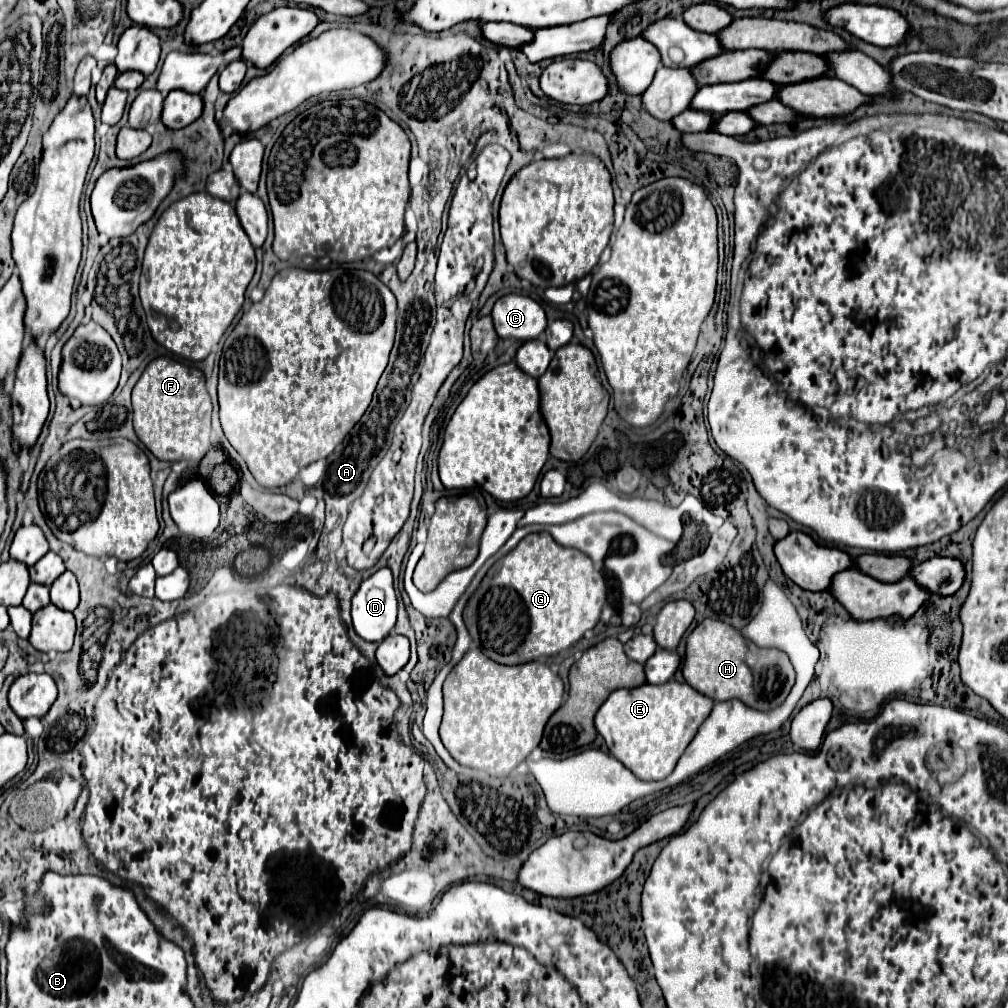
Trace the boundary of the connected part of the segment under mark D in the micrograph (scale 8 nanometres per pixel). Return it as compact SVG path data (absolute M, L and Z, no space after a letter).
M378 569L362 581L352 597L352 625L366 641L382 641L396 625L396 593L392 571Z

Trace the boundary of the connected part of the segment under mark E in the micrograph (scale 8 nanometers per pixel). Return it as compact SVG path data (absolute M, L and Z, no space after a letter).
M668 681L662 685L640 685L616 689L594 717L596 731L604 737L608 751L622 761L638 779L658 781L672 773L676 761L694 739L700 723L708 717L714 701L688 683Z

